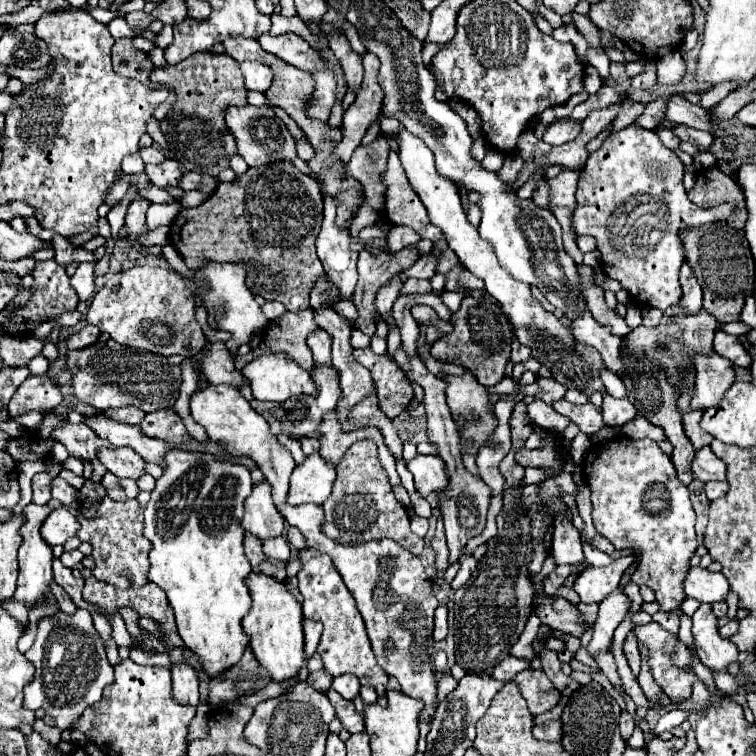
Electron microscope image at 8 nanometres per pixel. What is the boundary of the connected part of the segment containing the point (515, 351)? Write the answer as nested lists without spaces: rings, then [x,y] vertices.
[[[518,340],[512,342],[512,362],[514,364],[520,364],[520,362],[526,362],[530,358],[530,348],[526,346],[520,346]]]

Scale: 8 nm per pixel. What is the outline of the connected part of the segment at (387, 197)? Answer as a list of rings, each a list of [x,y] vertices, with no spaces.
[[[392,150],[388,154],[388,168],[382,172],[380,180],[386,186],[386,194],[384,194],[386,220],[394,226],[414,228],[420,234],[420,238],[428,238],[436,246],[442,232],[440,228],[430,224],[424,204],[408,184],[408,178],[404,176],[404,168],[398,160],[398,154]]]

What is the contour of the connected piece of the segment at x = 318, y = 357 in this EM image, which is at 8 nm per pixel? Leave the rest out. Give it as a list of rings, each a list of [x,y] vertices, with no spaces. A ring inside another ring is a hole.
[[[316,330],[314,334],[308,336],[308,346],[314,354],[314,366],[332,366],[332,356],[330,356],[330,344],[332,344],[332,336],[328,336],[328,332],[324,330]]]

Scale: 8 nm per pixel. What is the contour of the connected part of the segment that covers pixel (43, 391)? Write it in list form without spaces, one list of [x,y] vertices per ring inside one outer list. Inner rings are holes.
[[[28,376],[24,384],[12,396],[12,404],[8,404],[10,416],[22,416],[26,412],[52,412],[62,404],[60,388],[46,376]]]

